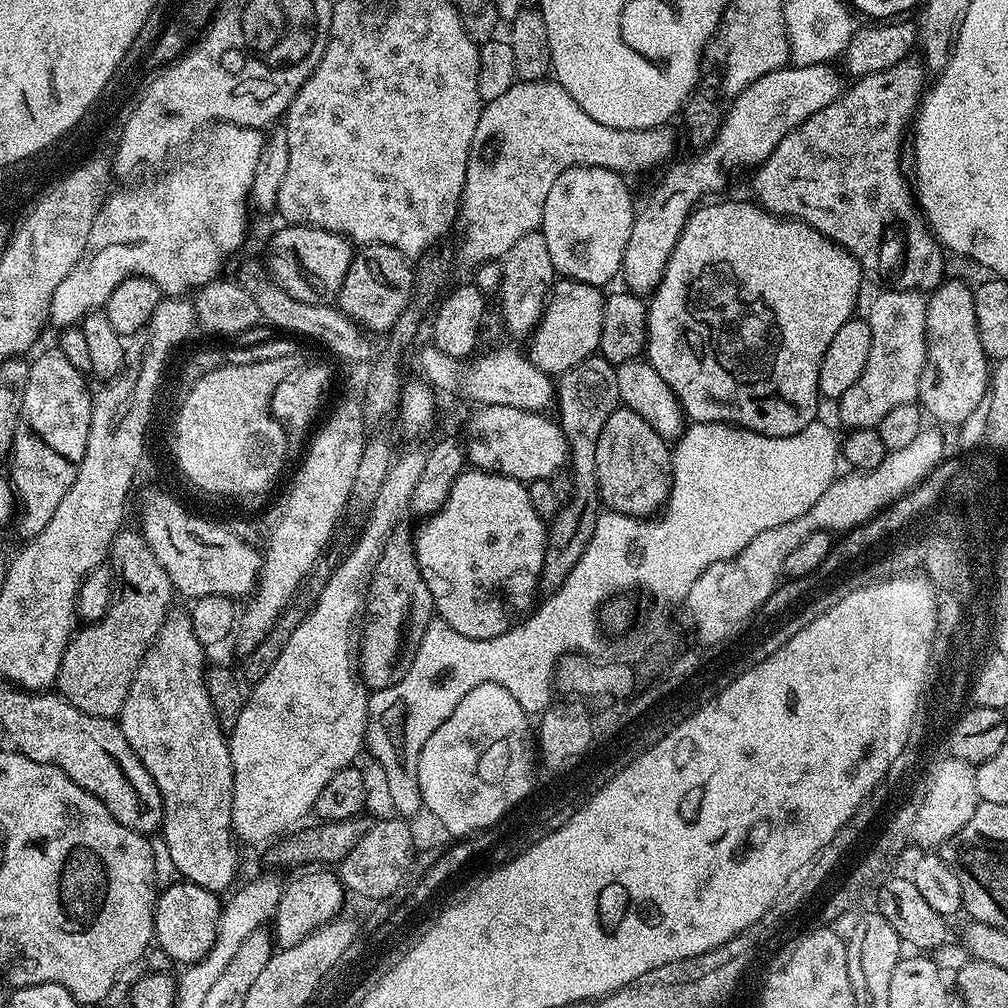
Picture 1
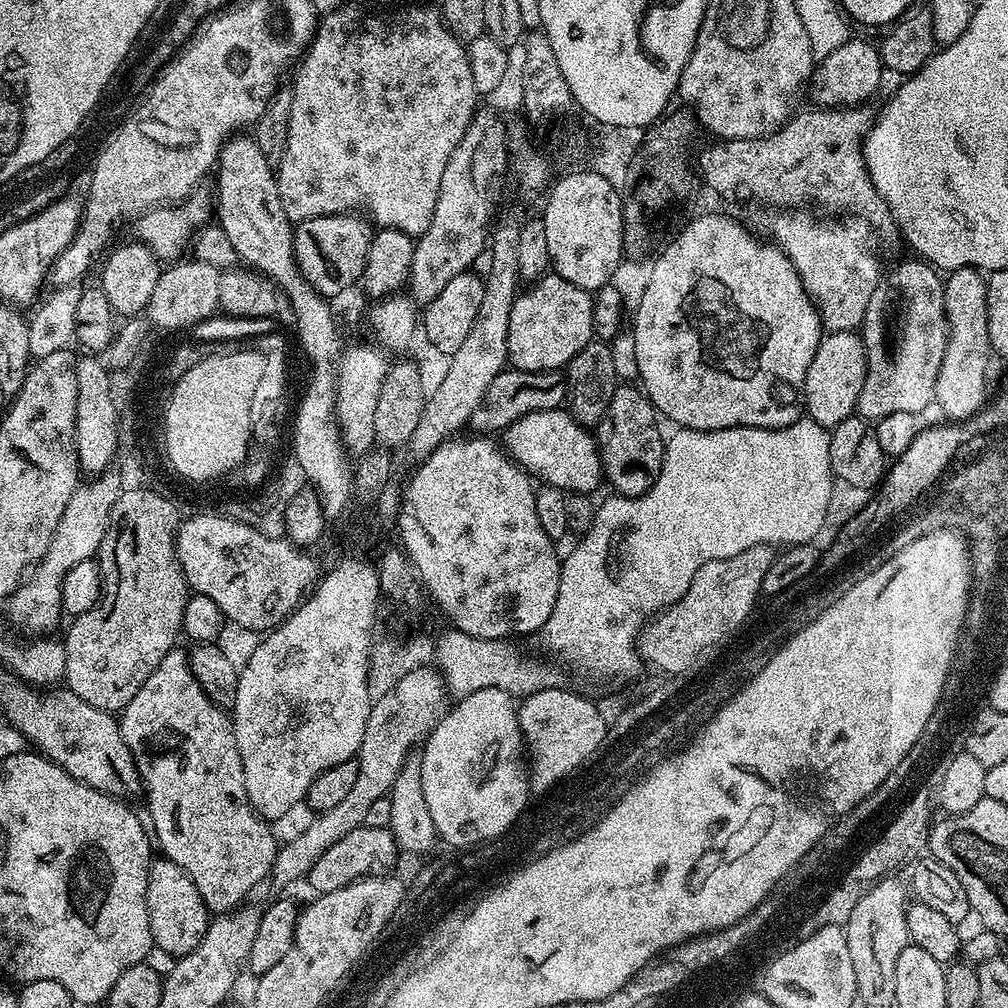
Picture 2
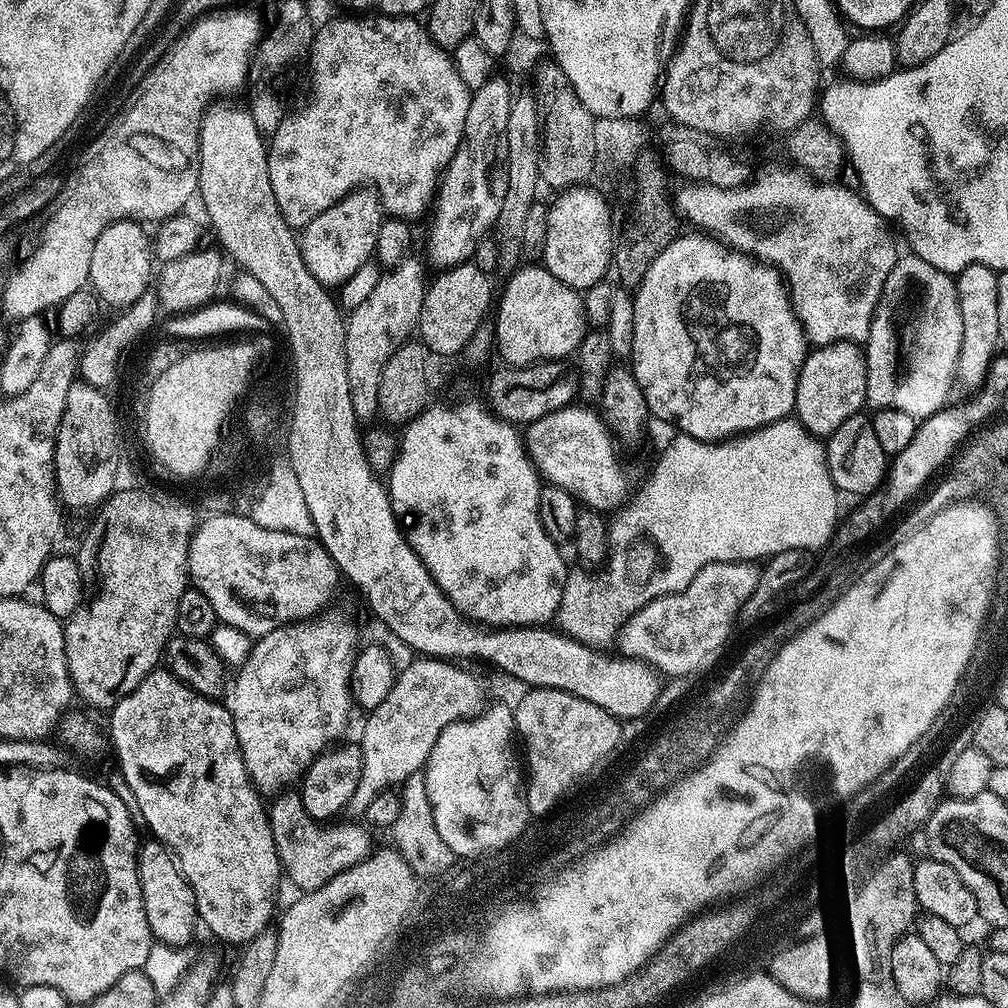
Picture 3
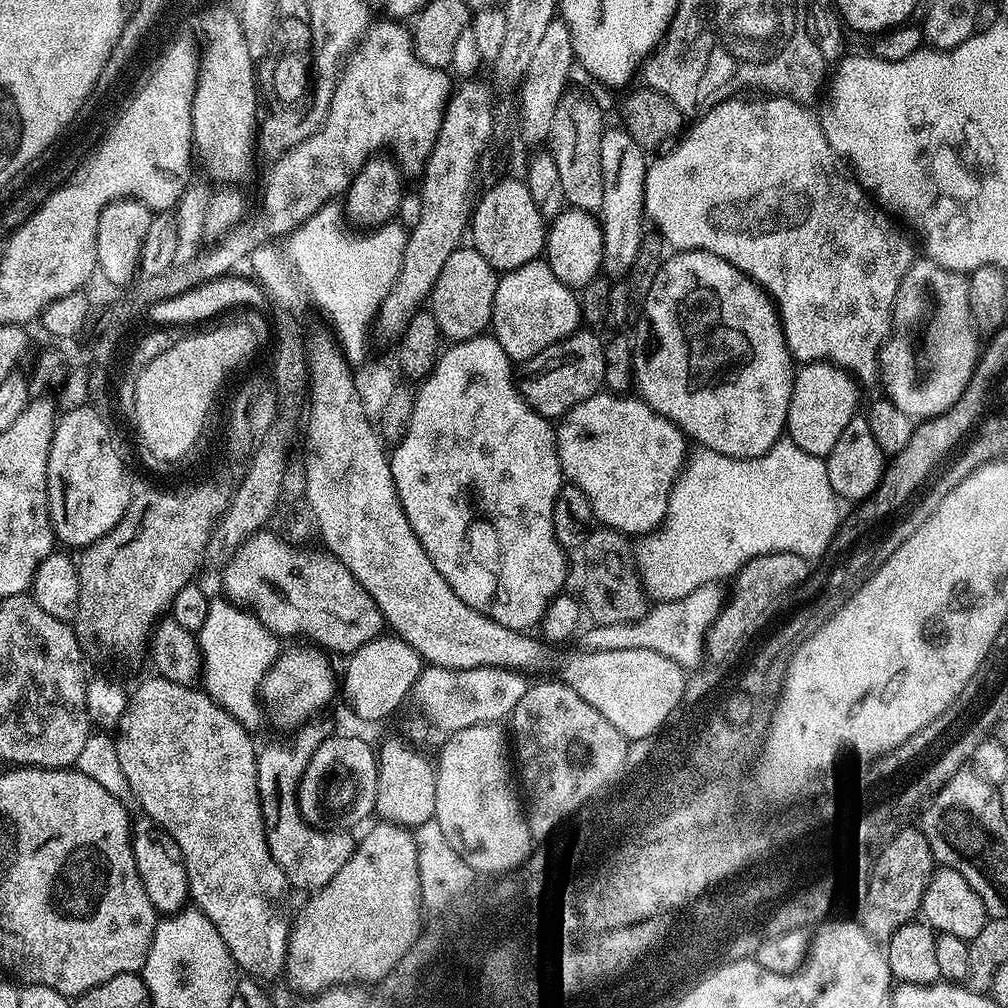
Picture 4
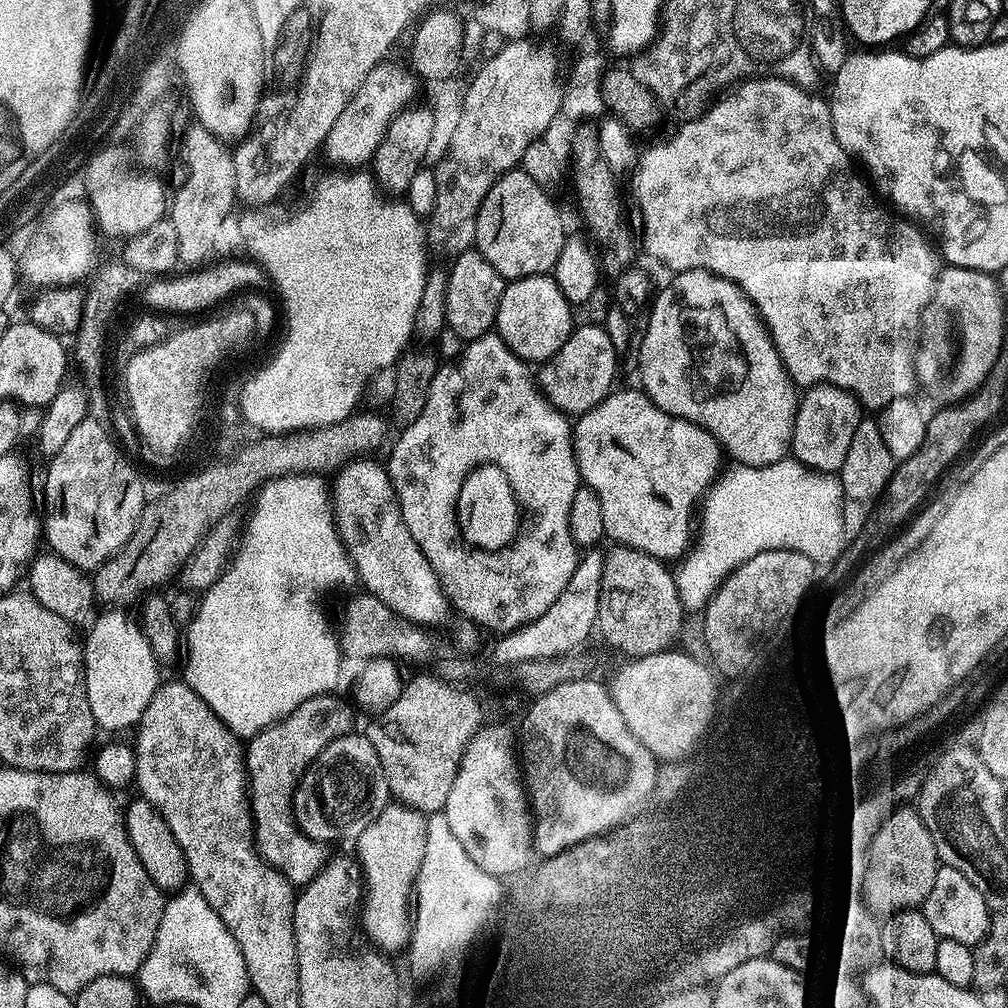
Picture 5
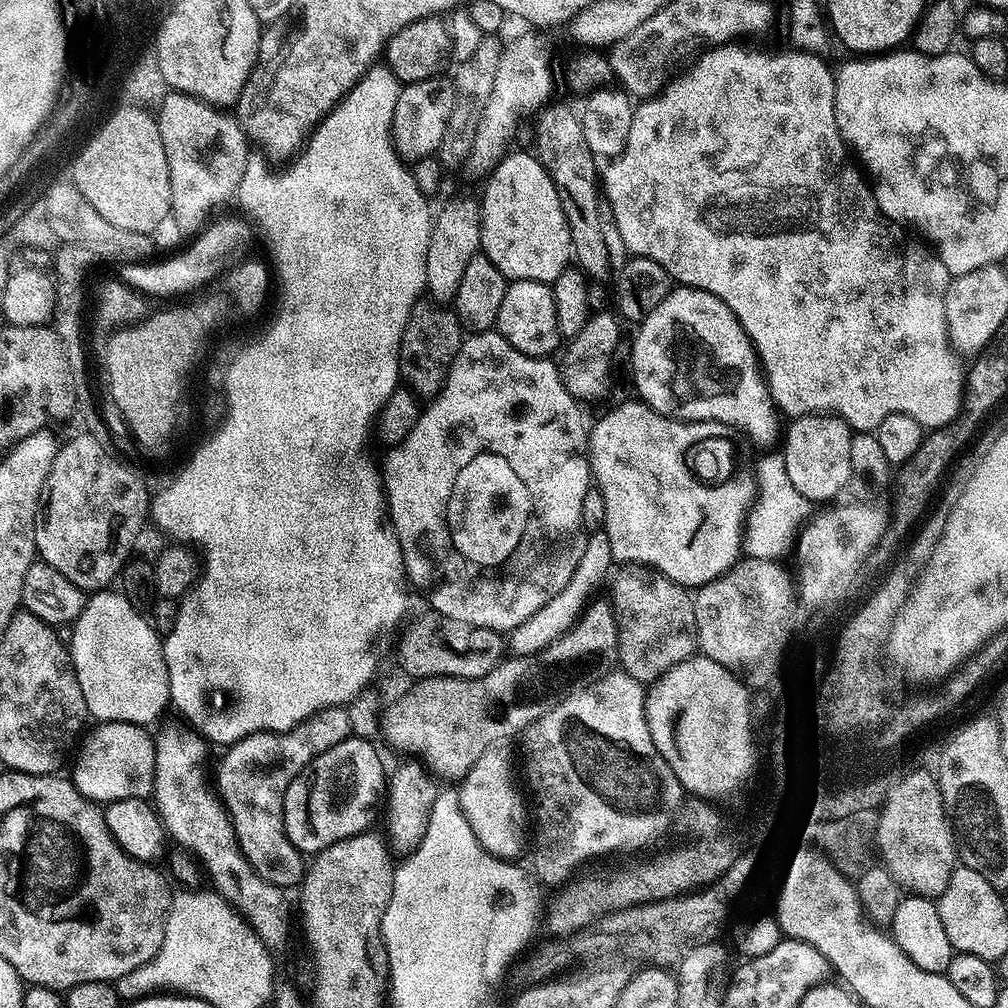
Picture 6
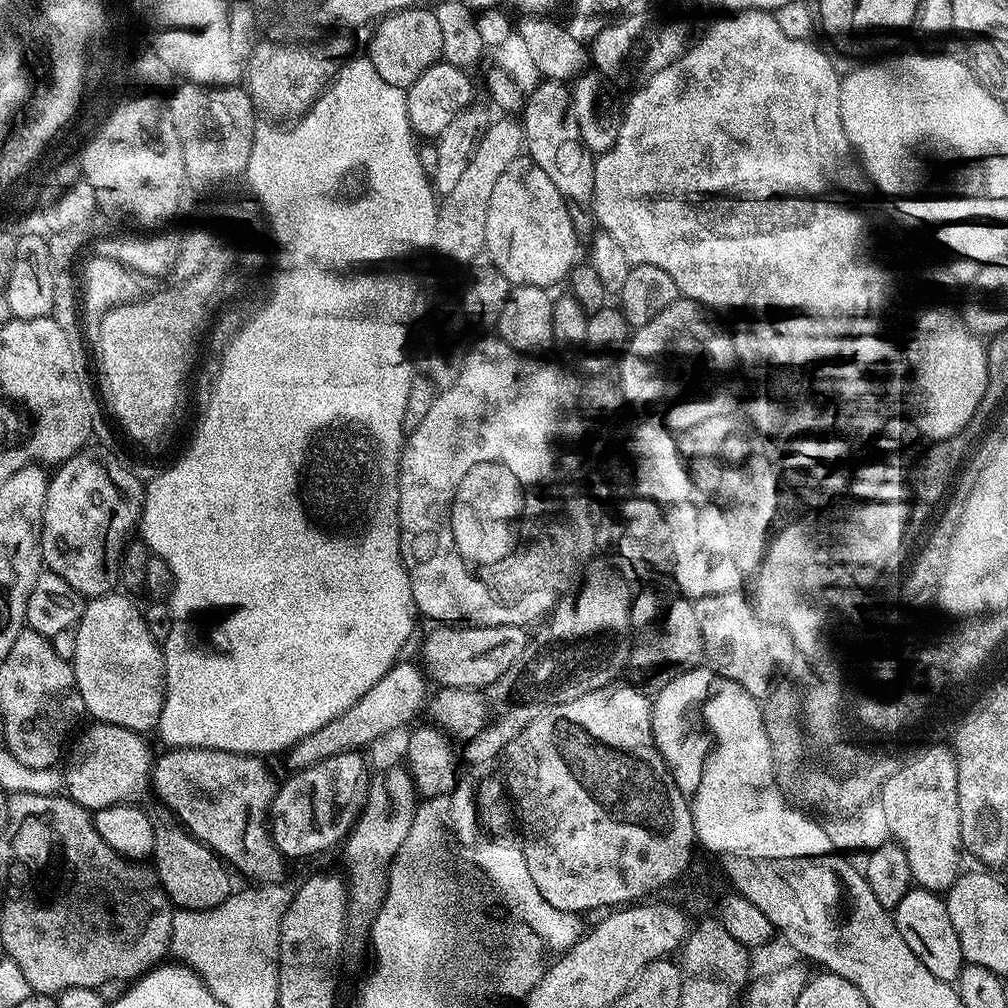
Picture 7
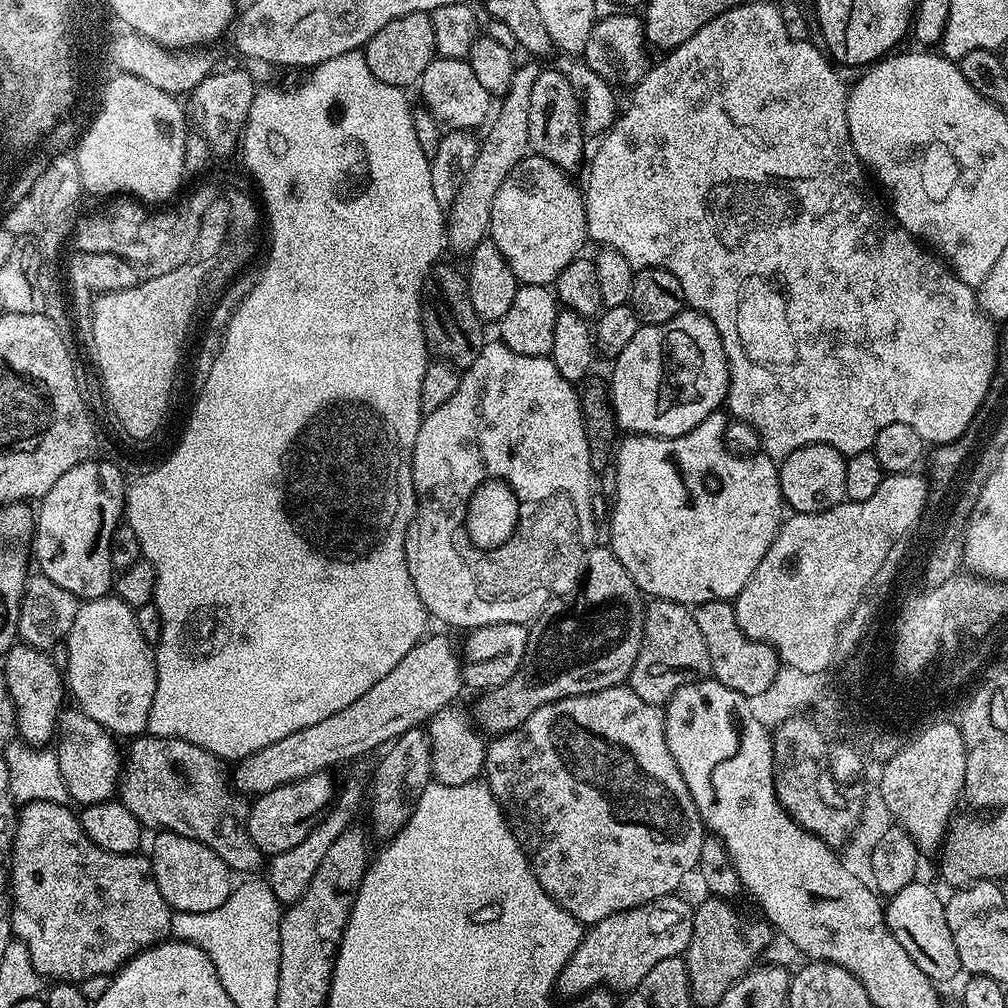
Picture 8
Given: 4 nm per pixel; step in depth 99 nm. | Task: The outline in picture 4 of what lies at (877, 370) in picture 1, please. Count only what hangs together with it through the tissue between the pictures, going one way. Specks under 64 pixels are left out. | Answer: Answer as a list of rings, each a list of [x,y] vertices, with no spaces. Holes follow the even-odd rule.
[[[927,258],[917,259],[902,278],[896,305],[892,307],[892,331],[880,348],[878,384],[884,387],[883,395],[894,406],[898,406],[902,414],[911,416],[916,422],[950,410],[972,381],[972,372],[982,349],[979,343],[976,345],[976,336],[978,329],[972,322],[972,312],[968,308],[967,279],[958,272],[945,272]],[[916,340],[936,340],[936,348],[924,348],[920,352]]]

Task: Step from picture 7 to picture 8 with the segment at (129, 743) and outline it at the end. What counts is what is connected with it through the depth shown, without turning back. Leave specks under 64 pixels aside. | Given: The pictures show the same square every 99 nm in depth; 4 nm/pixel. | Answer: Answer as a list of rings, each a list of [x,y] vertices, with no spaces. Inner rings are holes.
[[[76,706],[60,712],[56,735],[56,757],[62,773],[64,792],[78,805],[97,804],[111,799],[117,791],[122,771],[122,754],[115,737]]]

